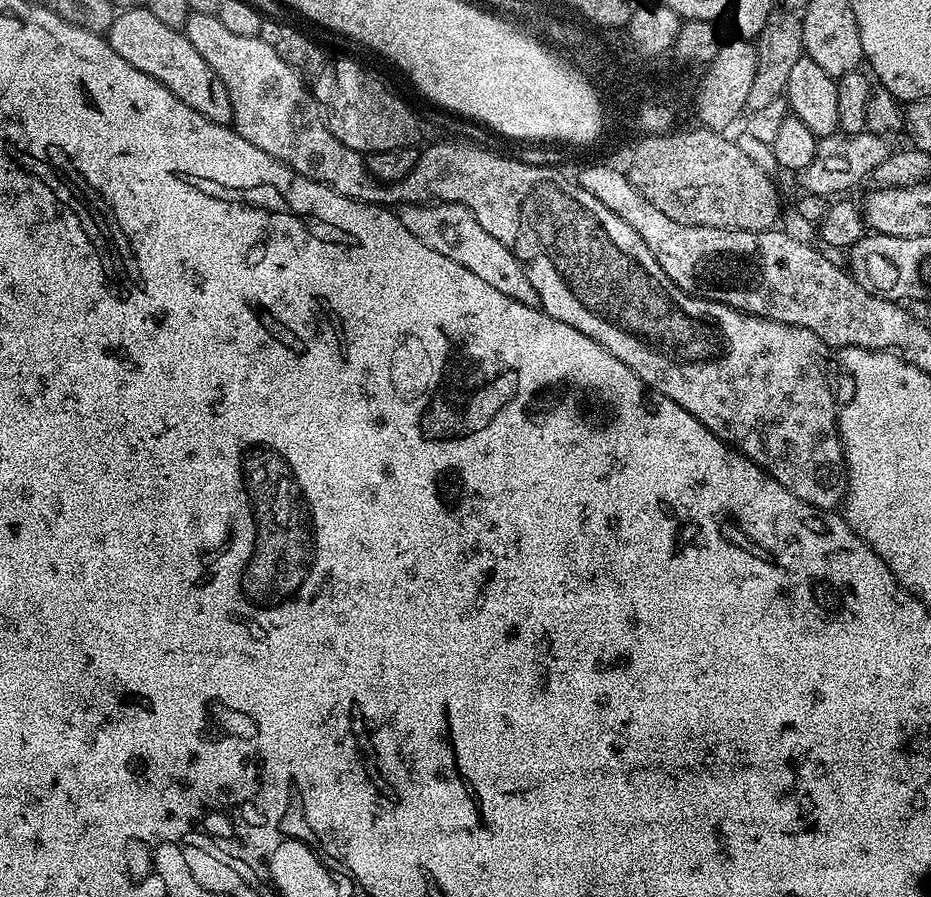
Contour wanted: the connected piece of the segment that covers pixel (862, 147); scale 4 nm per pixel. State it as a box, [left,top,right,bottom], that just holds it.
[798,130,890,197]

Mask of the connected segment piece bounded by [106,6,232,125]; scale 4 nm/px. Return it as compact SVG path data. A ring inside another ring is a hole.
M151 7L117 11L114 22L106 33L106 39L114 54L126 58L126 62L130 62L134 70L142 70L142 74L150 74L150 78L162 82L162 86L166 86L170 94L186 102L190 110L198 110L198 114L215 124L232 124L230 94L222 78L218 78L218 74L210 70L206 58L202 58L202 54L198 54L198 50L190 46L183 31L165 26L161 20L154 18Z

